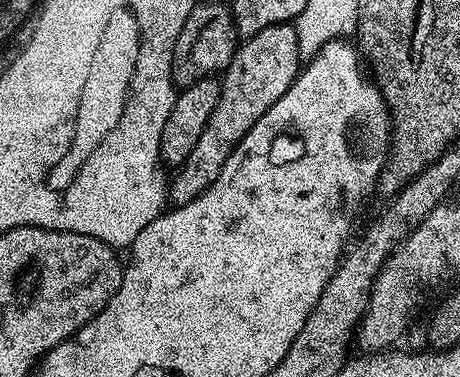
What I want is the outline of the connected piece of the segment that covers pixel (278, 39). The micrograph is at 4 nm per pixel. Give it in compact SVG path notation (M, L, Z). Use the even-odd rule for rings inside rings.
M284 22L271 24L271 28L263 28L263 32L255 32L255 36L244 39L233 52L229 66L221 78L221 95L219 104L215 104L215 112L211 112L211 120L207 120L207 128L203 128L203 136L199 136L199 144L191 156L172 175L167 186L167 198L173 206L182 206L195 200L223 172L223 164L227 164L227 156L251 132L255 120L291 88L303 65L299 52L299 36L296 25Z

